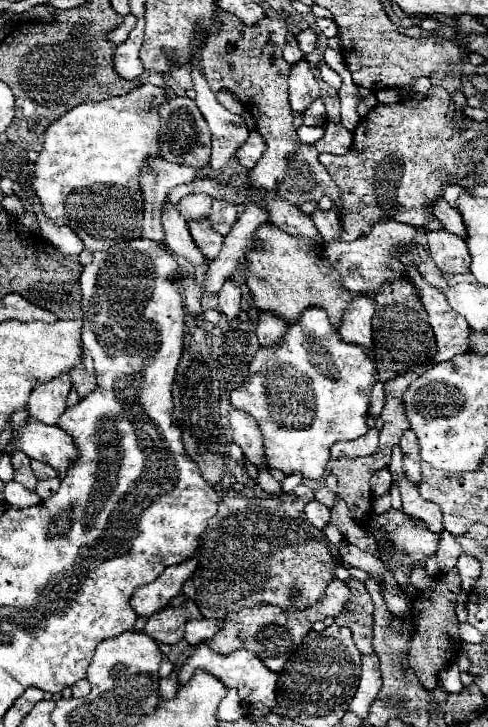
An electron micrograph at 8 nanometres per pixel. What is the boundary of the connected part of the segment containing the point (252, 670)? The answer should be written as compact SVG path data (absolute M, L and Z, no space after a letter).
M201 643L193 649L193 653L185 659L185 663L179 669L177 681L179 685L185 685L197 669L203 669L211 675L215 675L223 685L227 687L235 687L239 689L239 697L243 703L253 705L253 703L263 703L267 707L275 705L275 685L277 685L277 673L269 671L269 667L265 667L265 663L261 663L261 659L257 659L257 655L253 655L253 651L245 651L245 649L237 649L229 655L221 655L217 651L213 651L207 643Z

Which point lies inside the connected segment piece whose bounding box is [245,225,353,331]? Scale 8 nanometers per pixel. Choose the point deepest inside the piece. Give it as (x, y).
(290, 274)

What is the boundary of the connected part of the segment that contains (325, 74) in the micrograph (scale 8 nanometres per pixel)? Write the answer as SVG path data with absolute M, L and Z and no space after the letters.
M321 65L319 71L321 71L321 79L325 79L333 89L341 89L341 77L339 77L339 73L335 73L329 65Z

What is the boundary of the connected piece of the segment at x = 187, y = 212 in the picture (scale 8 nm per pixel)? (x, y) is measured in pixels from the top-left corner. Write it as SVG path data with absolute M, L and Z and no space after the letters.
M187 195L181 199L179 203L179 213L185 217L185 221L189 223L189 219L203 219L209 217L211 211L211 197L209 195Z

